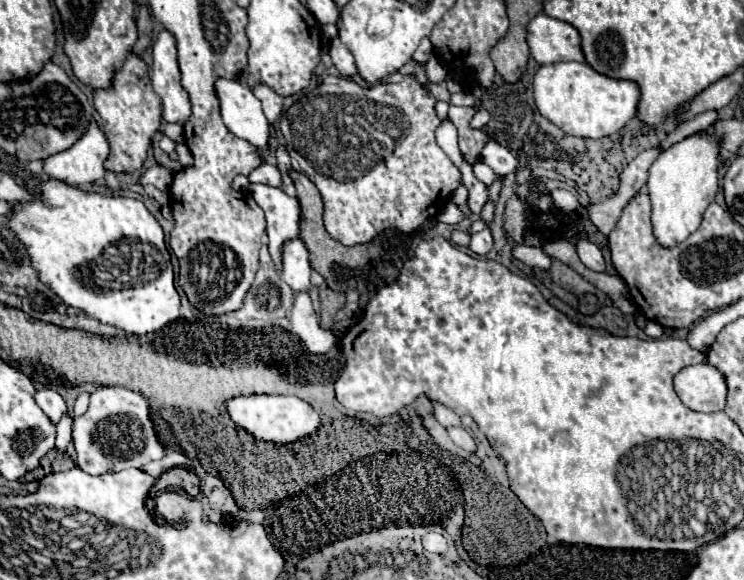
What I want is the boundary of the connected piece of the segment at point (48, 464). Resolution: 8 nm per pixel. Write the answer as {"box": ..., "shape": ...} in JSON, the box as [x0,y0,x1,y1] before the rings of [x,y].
{"box":[22,448,75,482],"shape":[[[51,448],[43,458],[38,468],[27,473],[22,479],[27,482],[39,481],[48,473],[55,472],[55,470],[69,470],[71,466],[75,466],[73,458],[57,448]]]}

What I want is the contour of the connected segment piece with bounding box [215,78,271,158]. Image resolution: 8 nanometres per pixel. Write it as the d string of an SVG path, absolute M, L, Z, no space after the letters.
M217 80L215 90L221 102L221 116L229 132L237 138L247 140L261 158L271 154L269 136L271 126L261 110L261 102L253 96L251 88L237 80Z

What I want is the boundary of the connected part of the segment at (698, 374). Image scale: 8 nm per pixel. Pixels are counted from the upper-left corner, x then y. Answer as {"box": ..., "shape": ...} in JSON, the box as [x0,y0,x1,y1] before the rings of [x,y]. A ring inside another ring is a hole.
{"box":[673,362,727,412],"shape":[[[705,362],[687,366],[681,372],[677,372],[673,378],[673,386],[675,386],[675,392],[681,398],[681,402],[695,412],[717,412],[717,410],[723,410],[723,406],[725,406],[727,384],[723,382],[723,374],[719,374],[719,370],[715,370],[713,366],[709,366]]]}

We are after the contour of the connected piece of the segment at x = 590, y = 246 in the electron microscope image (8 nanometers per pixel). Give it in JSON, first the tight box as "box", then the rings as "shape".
{"box":[577,240,605,272],"shape":[[[579,240],[577,242],[577,252],[579,252],[579,258],[585,262],[585,266],[593,272],[603,272],[605,270],[605,258],[603,258],[603,252],[599,250],[599,246],[595,246],[593,242],[589,240]]]}

